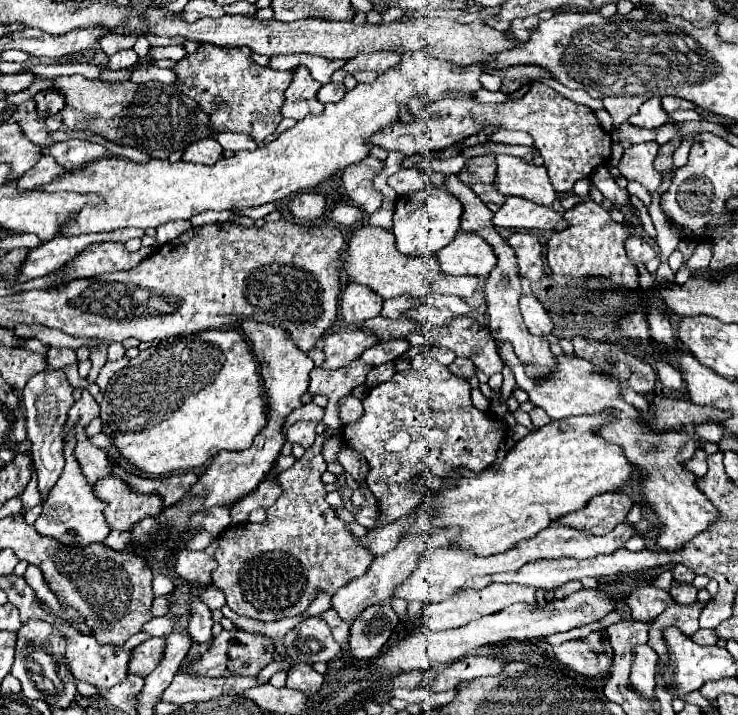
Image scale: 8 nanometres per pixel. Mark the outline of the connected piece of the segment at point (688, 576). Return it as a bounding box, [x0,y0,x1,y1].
[672,564,696,584]

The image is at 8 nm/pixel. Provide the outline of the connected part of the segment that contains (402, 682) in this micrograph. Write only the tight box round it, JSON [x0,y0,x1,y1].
[392,670,436,688]

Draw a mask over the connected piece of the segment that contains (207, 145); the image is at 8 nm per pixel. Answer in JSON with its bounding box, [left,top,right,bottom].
[182,138,224,164]

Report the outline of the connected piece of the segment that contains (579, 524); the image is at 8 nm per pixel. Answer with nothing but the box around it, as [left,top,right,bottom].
[556,492,630,534]

